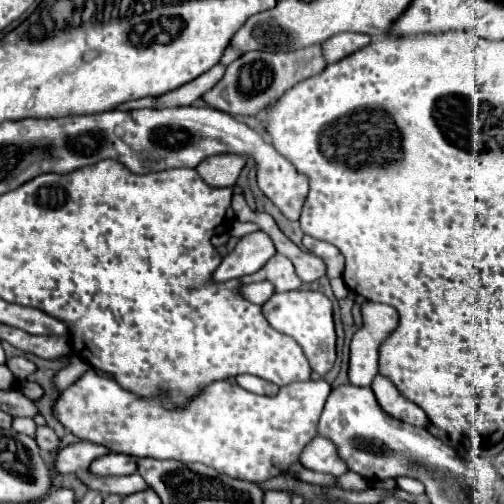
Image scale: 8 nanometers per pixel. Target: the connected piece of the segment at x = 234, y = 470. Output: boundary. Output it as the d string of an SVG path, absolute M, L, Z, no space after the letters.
M90 369L56 397L52 413L78 439L104 445L116 453L198 461L230 477L264 483L286 473L290 463L298 461L304 445L316 437L316 421L330 389L328 381L316 379L284 385L278 395L262 397L230 381L216 381L186 409L168 411L158 401L140 399L120 389L114 379Z

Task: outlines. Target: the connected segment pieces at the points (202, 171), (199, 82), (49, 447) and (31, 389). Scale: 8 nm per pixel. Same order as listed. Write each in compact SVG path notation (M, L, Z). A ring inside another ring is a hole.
M222 153L222 155L206 157L196 167L196 171L212 187L232 187L236 183L236 179L238 179L244 165L246 165L244 155Z
M214 65L210 71L206 71L204 75L196 77L194 81L164 93L160 97L144 97L144 99L136 99L136 101L128 101L118 105L120 111L132 111L132 109L140 109L140 107L178 107L178 105L192 105L198 97L202 97L208 89L212 89L220 77L224 75L224 65Z
M38 425L34 439L36 439L38 447L44 449L44 451L58 451L58 437L56 437L56 433L50 427Z
M22 381L22 393L24 393L28 399L32 399L32 401L36 401L36 399L40 399L40 397L44 395L42 387L40 387L38 383L30 383L30 381Z

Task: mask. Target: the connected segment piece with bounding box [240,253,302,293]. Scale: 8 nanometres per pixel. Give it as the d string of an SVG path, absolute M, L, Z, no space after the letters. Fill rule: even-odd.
M276 253L260 271L252 273L252 275L246 275L242 277L240 281L244 283L258 283L258 281L272 281L276 285L276 291L296 291L300 289L302 281L298 279L296 271L294 271L294 265L290 263L288 257Z

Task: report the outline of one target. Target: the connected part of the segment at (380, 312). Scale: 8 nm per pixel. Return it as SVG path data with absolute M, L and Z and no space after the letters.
M365 301L361 305L364 325L356 331L350 343L350 383L368 387L378 375L378 351L386 337L398 327L394 307Z

